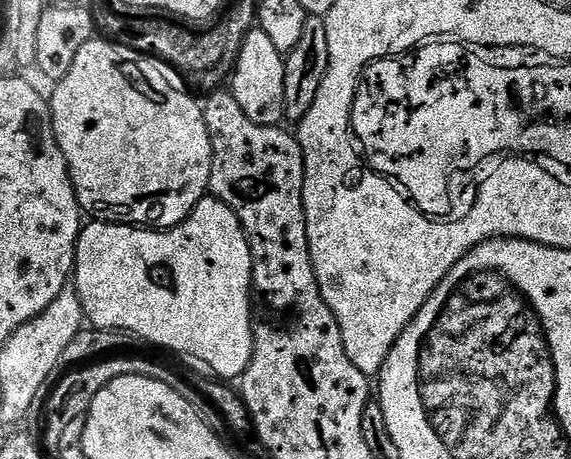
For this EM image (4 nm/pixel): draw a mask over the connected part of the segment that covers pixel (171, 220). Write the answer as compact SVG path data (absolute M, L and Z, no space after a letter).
M95 38L89 40L84 46L80 46L72 62L72 70L68 70L68 74L64 74L64 78L57 81L53 88L54 93L49 93L48 96L52 126L56 134L56 142L64 154L64 162L70 171L70 181L74 187L78 205L81 206L83 213L90 215L91 212L91 217L111 224L141 226L147 230L169 230L182 223L190 215L191 210L202 201L202 197L207 195L212 174L212 142L202 113L203 105L193 100L195 97L182 73L177 72L175 68L145 52L137 52L135 48L116 44L105 38Z

